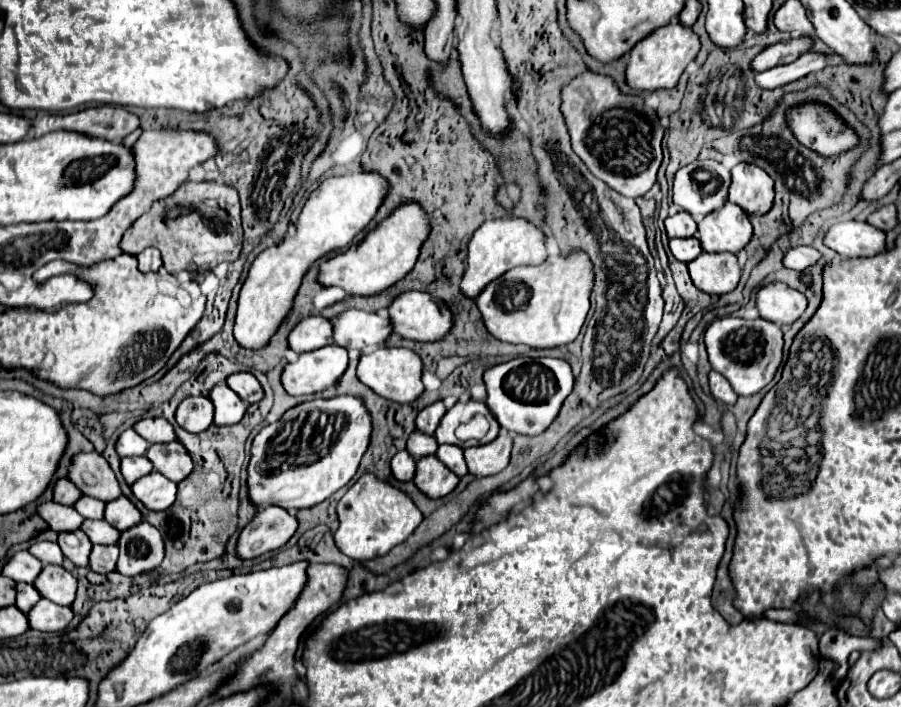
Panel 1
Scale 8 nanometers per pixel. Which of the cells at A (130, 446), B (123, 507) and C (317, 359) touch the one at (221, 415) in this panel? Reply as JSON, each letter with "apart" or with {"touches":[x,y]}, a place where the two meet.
{"A":"apart","B":"apart","C":"apart"}

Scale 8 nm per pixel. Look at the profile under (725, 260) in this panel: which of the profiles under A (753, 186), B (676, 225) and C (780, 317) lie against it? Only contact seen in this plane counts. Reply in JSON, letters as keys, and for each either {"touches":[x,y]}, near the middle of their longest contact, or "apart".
{"A":"apart","B":"apart","C":"apart"}

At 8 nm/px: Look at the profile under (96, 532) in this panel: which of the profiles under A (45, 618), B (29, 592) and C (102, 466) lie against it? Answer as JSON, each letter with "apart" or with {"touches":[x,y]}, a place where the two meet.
{"A":"apart","B":"apart","C":"apart"}

